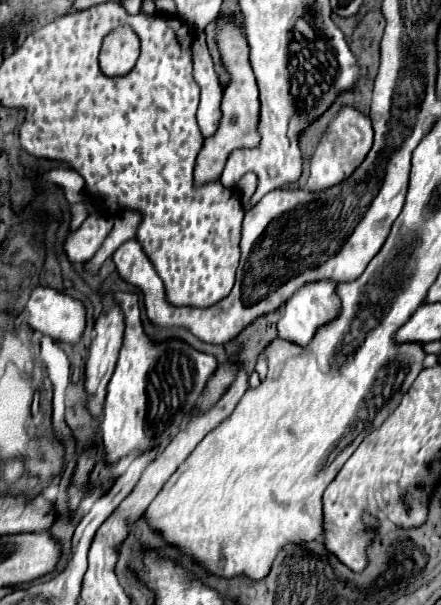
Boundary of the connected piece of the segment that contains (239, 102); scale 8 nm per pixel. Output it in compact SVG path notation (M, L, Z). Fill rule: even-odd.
M219 16L217 20L217 42L219 42L219 52L223 56L223 66L231 74L231 82L223 92L223 104L221 104L221 124L215 136L205 140L203 150L197 156L197 166L195 166L195 184L205 184L209 180L215 180L223 172L225 160L229 154L237 148L257 148L259 146L259 132L257 132L257 122L259 122L259 92L257 92L257 82L249 64L249 46L243 28L235 26L229 18Z

